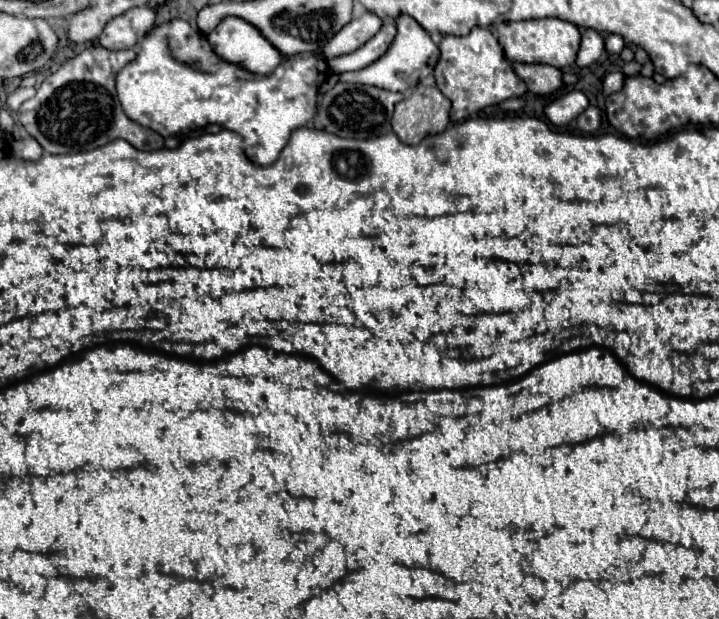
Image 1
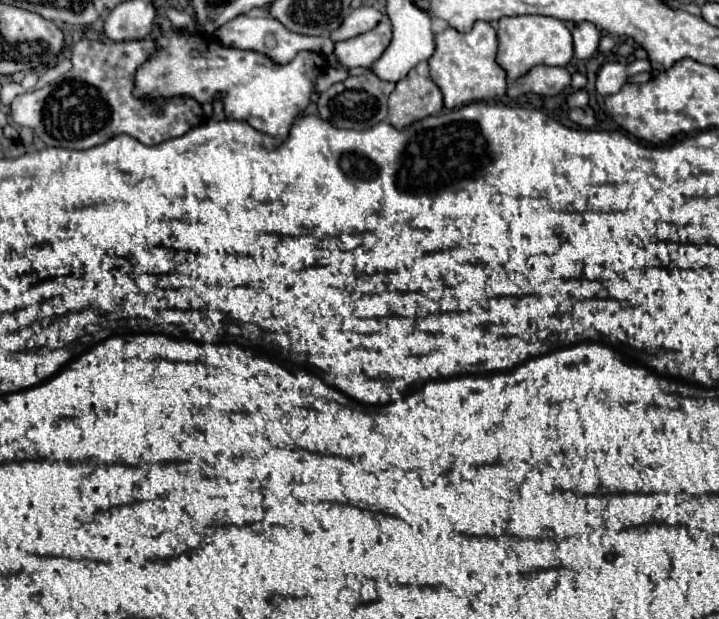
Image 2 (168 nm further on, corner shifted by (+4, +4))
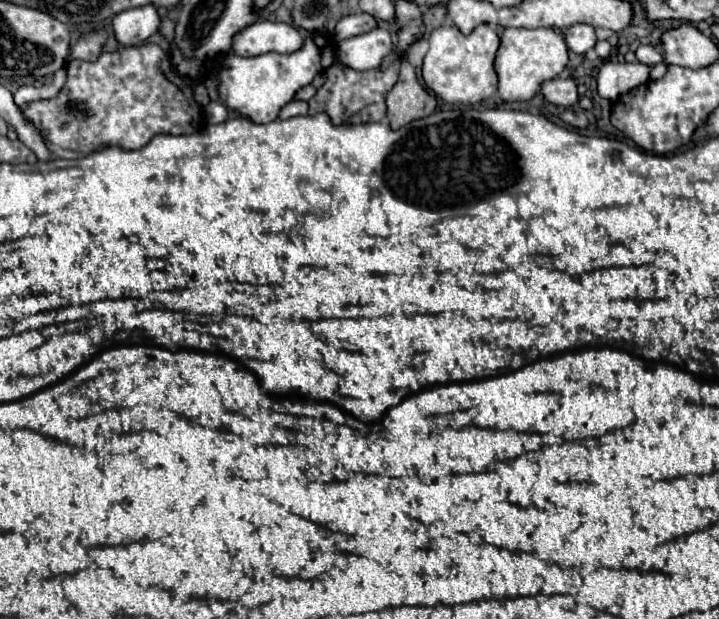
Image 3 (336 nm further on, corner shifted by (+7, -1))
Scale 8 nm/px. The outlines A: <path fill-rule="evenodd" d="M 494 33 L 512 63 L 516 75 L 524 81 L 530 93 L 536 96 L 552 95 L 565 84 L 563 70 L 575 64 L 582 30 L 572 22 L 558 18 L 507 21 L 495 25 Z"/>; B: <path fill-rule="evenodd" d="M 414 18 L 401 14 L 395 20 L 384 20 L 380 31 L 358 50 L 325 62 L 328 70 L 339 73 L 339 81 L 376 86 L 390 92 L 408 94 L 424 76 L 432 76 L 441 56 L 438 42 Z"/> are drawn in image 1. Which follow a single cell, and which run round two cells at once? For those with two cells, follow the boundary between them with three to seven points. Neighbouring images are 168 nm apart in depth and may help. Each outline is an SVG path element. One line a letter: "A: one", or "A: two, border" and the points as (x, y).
A: two, border (512, 63), (516, 61), (547, 63), (562, 70)
B: two, border (394, 20), (395, 37), (379, 58), (364, 67), (339, 74)

